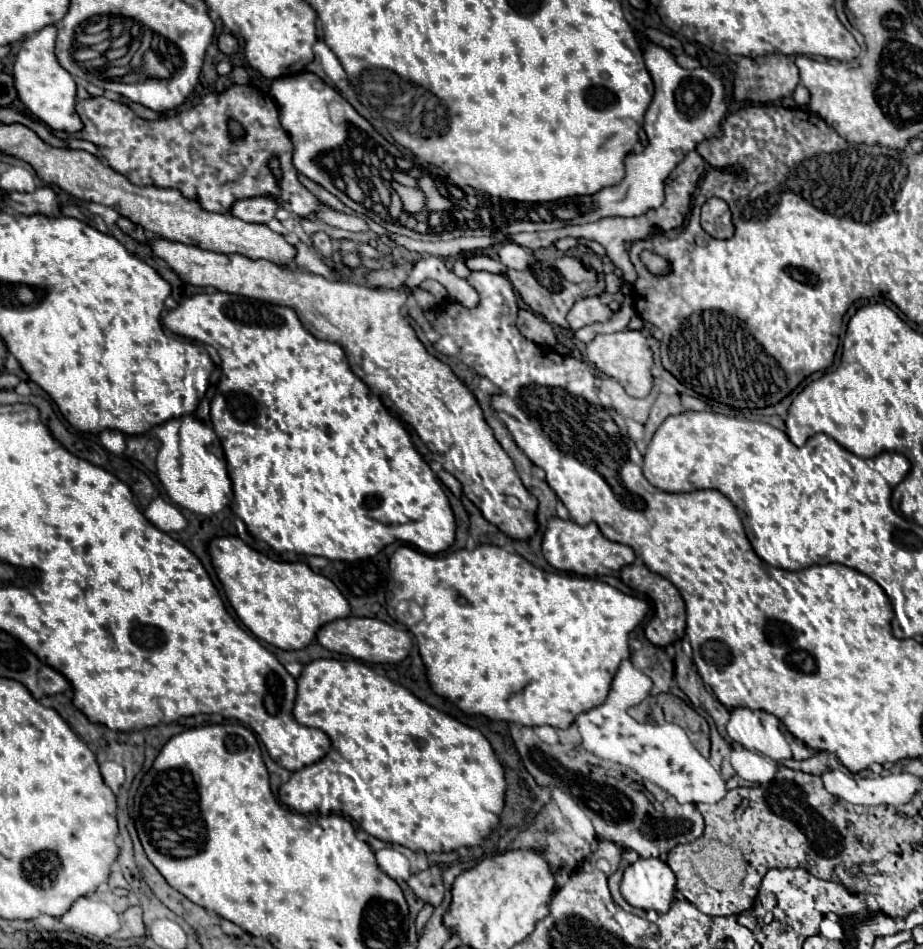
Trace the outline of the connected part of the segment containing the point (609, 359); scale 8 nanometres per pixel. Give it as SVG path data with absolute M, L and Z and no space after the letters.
M626 329L626 331L612 333L612 335L598 335L598 337L594 337L594 341L588 343L586 355L588 355L588 361L594 363L602 373L614 377L630 397L642 399L650 393L650 389L652 389L650 371L652 371L654 359L652 359L650 347L646 345L646 337L640 331Z

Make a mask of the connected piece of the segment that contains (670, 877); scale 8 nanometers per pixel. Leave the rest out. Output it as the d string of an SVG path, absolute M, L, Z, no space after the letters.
M638 859L624 869L620 881L622 897L638 909L654 909L666 913L676 889L676 877L672 869L660 859Z

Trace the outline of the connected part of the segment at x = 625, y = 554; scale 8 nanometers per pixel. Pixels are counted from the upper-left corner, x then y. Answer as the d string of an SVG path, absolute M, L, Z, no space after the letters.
M558 517L550 519L550 523L548 523L548 529L546 529L544 541L542 541L542 553L555 570L584 575L584 577L612 575L612 573L620 571L622 567L632 565L636 561L636 555L628 545L608 541L600 533L598 525L590 523L586 527L580 527L574 521L562 521Z

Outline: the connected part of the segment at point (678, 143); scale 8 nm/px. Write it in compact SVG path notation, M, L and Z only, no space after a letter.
M642 41L644 49L644 59L646 59L646 69L652 75L654 81L654 97L652 103L646 111L644 117L644 131L648 135L648 145L644 147L642 153L630 153L626 157L626 177L612 187L600 189L594 195L576 195L576 197L566 197L558 201L548 201L548 203L520 203L518 201L518 233L520 231L544 231L544 229L560 229L568 225L582 225L590 221L598 221L602 217L638 217L646 213L648 209L660 207L664 203L664 181L670 175L670 171L690 153L702 139L714 137L720 133L720 121L724 119L728 107L726 107L726 77L722 73L722 67L706 69L682 69L676 61L674 55L658 45L652 45L648 41Z

